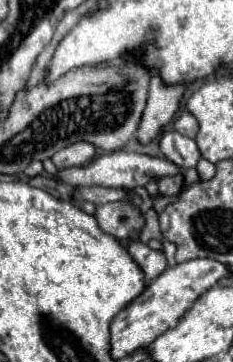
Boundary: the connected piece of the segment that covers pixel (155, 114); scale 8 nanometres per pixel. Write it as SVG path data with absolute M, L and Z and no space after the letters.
M158 73L152 75L150 81L150 91L148 91L148 103L142 113L142 121L136 131L136 139L142 145L152 143L162 125L170 123L180 107L180 99L188 91L192 83L176 83L176 85L166 85Z

